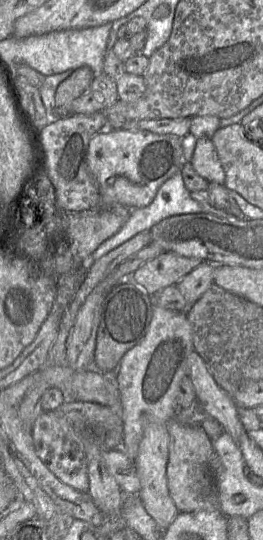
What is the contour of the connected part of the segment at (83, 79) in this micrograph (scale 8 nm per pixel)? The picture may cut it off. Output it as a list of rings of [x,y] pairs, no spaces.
[[[87,66],[73,70],[57,88],[54,98],[54,114],[57,117],[72,115],[72,102],[89,89],[94,77],[92,70]]]

